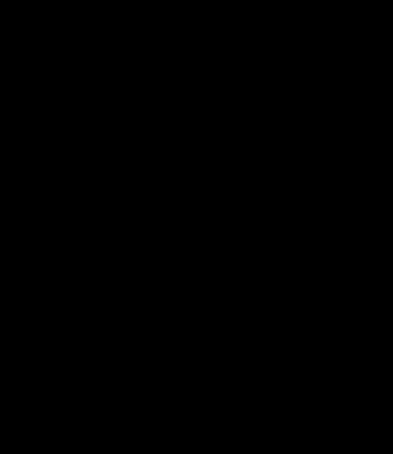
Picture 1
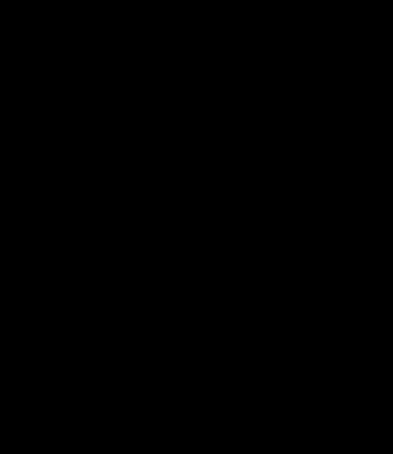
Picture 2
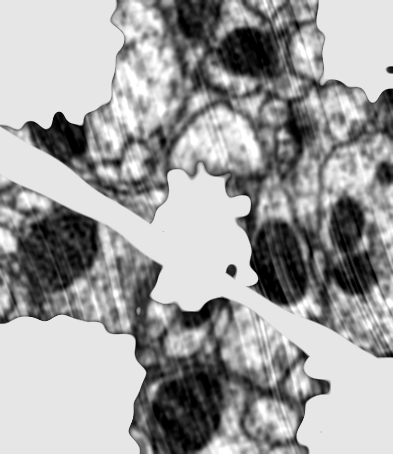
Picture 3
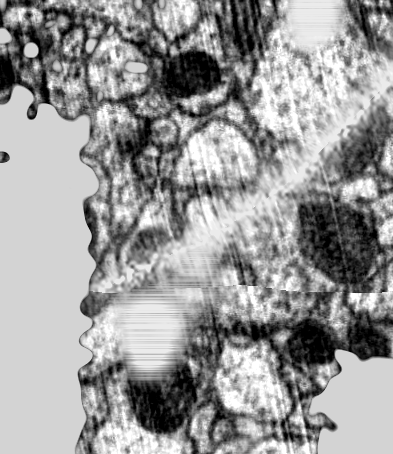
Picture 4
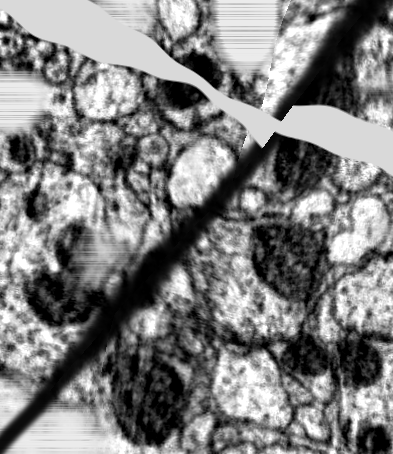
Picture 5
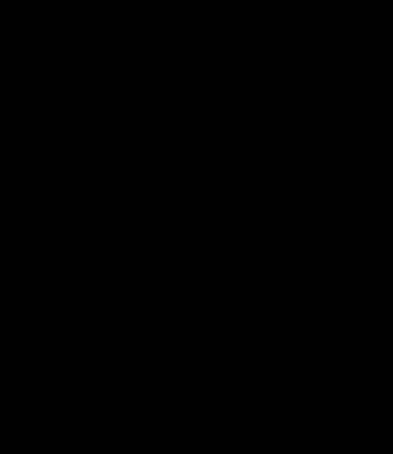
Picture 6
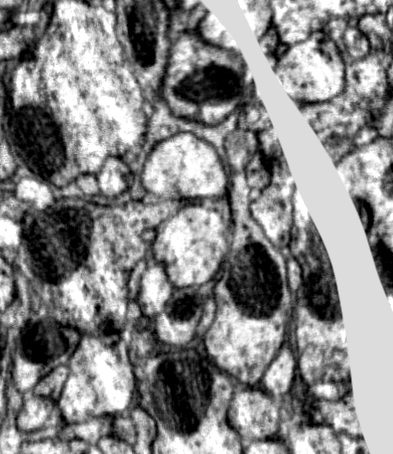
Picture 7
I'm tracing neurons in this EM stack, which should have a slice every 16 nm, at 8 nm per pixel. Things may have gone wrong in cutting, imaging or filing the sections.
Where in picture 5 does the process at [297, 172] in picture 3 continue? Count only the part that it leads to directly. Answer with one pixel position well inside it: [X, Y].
[98, 149]

